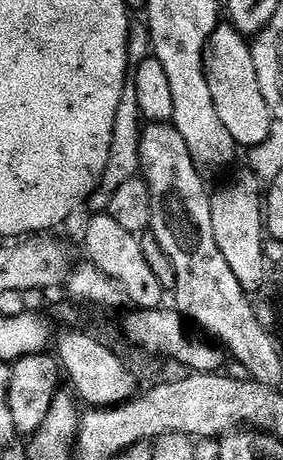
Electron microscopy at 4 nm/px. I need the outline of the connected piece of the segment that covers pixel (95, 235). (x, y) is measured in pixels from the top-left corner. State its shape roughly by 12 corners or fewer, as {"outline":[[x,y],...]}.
{"outline":[[94,214],[86,252],[135,309],[163,307],[141,239]]}

